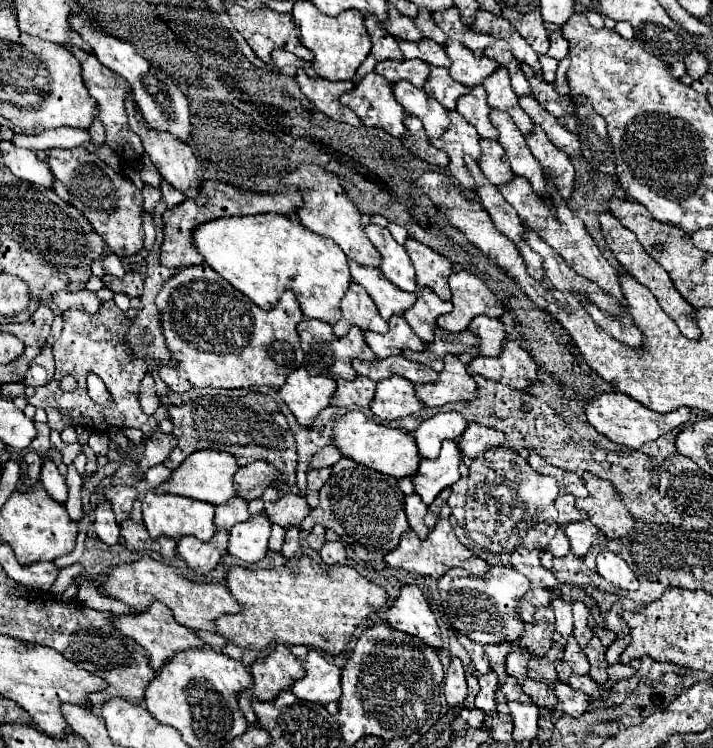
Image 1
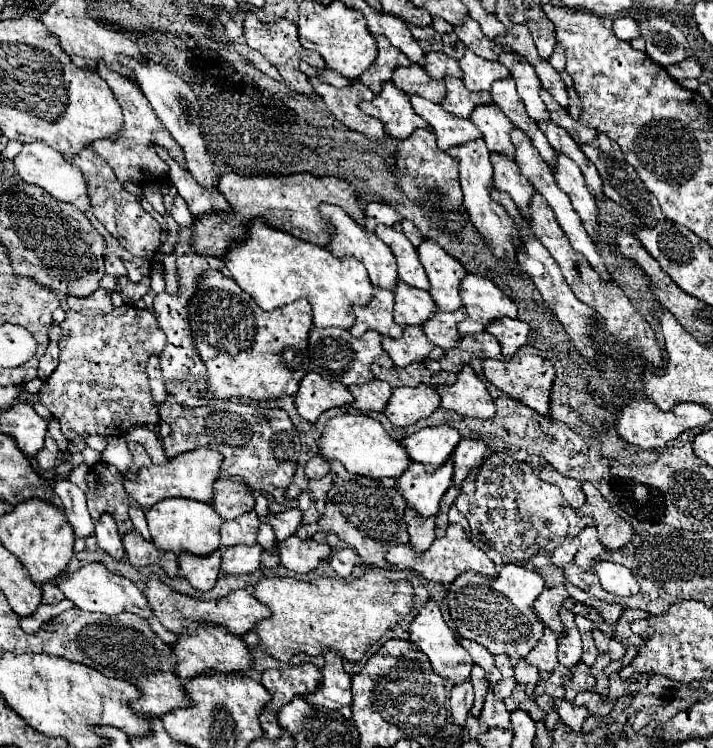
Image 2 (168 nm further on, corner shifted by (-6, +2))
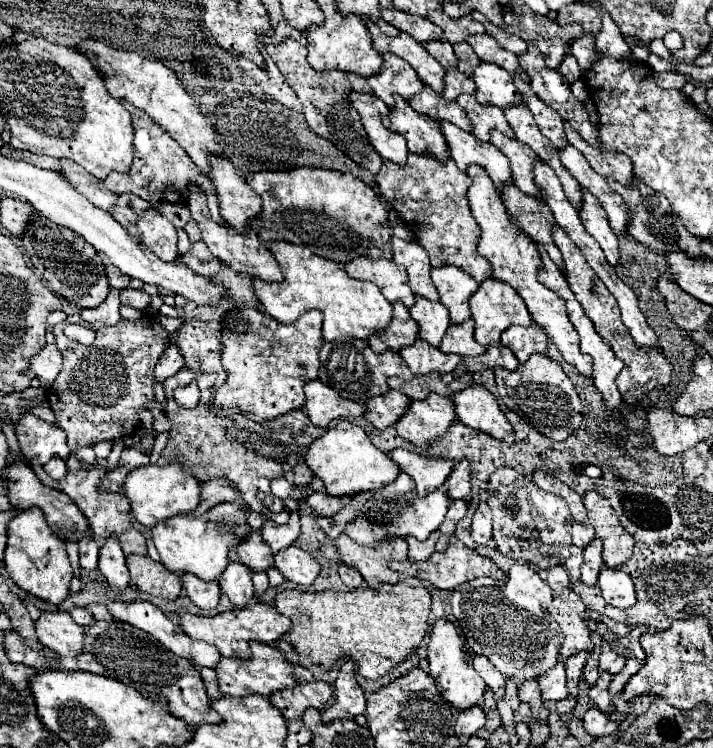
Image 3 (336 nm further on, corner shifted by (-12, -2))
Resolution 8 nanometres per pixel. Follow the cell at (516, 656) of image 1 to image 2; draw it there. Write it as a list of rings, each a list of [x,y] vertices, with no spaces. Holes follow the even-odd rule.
[[[518,660],[514,666],[514,678],[518,684],[536,686],[538,684],[538,670],[530,668],[530,664],[526,664],[524,660]]]

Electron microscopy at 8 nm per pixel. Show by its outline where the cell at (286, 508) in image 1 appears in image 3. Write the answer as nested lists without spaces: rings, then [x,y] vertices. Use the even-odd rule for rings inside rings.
[[[292,512],[290,520],[286,524],[276,524],[274,520],[266,518],[264,526],[262,526],[262,538],[264,542],[268,542],[268,546],[272,548],[272,552],[280,552],[282,548],[288,548],[290,544],[294,544],[294,540],[300,534],[300,514]]]

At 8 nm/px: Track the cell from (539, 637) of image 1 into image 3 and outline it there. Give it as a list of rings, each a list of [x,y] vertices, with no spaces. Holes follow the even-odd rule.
[[[564,658],[556,662],[554,668],[544,672],[540,676],[540,688],[542,688],[542,698],[544,700],[562,700],[568,696],[568,686],[566,686],[566,672],[564,672]]]

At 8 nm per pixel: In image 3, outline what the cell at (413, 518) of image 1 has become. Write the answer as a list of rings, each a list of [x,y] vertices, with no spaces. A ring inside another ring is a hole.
[[[436,530],[436,532],[432,532],[424,542],[416,540],[414,536],[408,536],[408,538],[406,538],[406,540],[408,540],[408,546],[410,546],[410,550],[408,550],[408,558],[410,558],[410,560],[414,560],[414,562],[428,560],[428,558],[434,554],[434,546],[436,546],[438,534],[440,534],[438,530]]]

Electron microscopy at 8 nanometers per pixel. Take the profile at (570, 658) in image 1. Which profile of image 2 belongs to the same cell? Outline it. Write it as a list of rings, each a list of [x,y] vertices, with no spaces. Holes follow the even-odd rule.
[[[580,662],[580,666],[572,670],[572,682],[570,682],[572,692],[566,692],[566,700],[572,702],[576,698],[576,694],[580,694],[582,690],[592,690],[594,684],[596,684],[596,680],[590,674],[590,668],[584,662]]]

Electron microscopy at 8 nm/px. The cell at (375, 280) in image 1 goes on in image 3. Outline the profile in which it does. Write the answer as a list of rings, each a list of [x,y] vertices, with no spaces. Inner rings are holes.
[[[416,296],[414,306],[410,308],[410,316],[416,320],[420,332],[418,336],[432,346],[440,346],[446,328],[450,326],[448,310],[440,302],[428,302],[424,296]]]

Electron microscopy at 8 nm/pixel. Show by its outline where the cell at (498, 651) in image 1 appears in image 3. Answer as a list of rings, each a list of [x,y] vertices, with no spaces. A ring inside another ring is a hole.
[[[506,676],[506,696],[498,702],[498,712],[500,712],[500,718],[502,718],[502,726],[506,728],[506,732],[514,732],[514,712],[518,710],[518,704],[520,704],[520,698],[518,698],[518,692],[516,692],[516,684],[510,676]]]

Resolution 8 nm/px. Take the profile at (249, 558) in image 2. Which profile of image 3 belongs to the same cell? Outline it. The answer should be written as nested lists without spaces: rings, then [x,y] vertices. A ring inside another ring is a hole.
[[[230,562],[228,568],[218,578],[222,594],[226,594],[232,604],[238,608],[244,608],[246,602],[254,596],[254,584],[252,584],[252,572],[244,568],[244,564]]]

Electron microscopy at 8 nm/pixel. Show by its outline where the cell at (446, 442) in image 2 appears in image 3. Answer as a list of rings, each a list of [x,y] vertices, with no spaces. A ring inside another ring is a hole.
[[[396,448],[390,452],[390,456],[402,468],[402,472],[408,472],[414,478],[416,490],[420,496],[442,486],[454,468],[452,460],[420,456],[406,448]]]

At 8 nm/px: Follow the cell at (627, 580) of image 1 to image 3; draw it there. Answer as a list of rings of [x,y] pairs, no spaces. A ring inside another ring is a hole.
[[[604,566],[598,576],[598,586],[602,590],[604,600],[616,608],[628,608],[636,604],[636,592],[634,592],[632,578],[620,568]]]

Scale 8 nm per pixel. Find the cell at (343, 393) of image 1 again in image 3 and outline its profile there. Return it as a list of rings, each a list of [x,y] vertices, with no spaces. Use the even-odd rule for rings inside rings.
[[[390,390],[384,396],[374,396],[366,402],[364,418],[372,422],[378,430],[382,430],[386,426],[392,426],[404,414],[408,402],[408,396],[398,390]]]

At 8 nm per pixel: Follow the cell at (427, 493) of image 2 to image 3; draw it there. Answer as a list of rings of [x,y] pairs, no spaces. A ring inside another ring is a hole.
[[[400,474],[392,484],[388,484],[384,490],[374,492],[374,498],[370,500],[372,518],[356,518],[354,522],[346,524],[348,536],[364,546],[374,546],[374,542],[384,540],[388,536],[416,536],[418,540],[426,540],[430,532],[438,530],[438,526],[444,522],[446,510],[448,510],[448,492],[444,486],[440,486],[436,492],[430,492],[428,496],[416,496],[416,484],[412,484],[412,478],[408,474]]]

